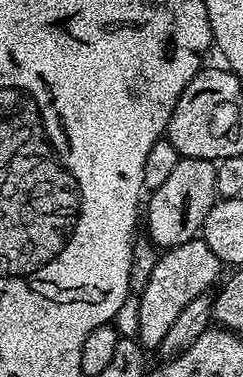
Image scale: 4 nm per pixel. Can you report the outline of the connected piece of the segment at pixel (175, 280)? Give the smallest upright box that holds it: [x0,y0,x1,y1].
[136,239,223,351]

